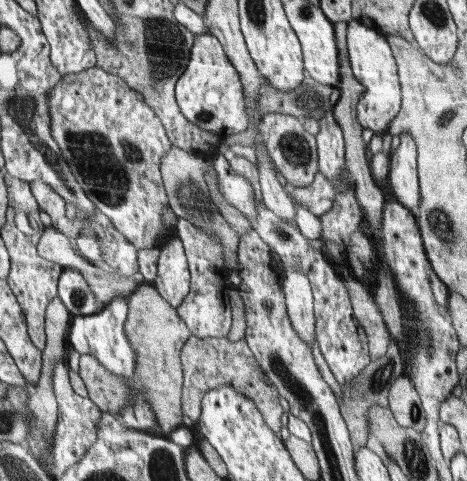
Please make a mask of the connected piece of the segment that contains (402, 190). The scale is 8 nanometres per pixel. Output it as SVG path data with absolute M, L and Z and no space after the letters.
M411 134L399 135L400 145L390 154L388 184L399 204L409 208L415 217L420 206L420 186L417 174L417 146Z

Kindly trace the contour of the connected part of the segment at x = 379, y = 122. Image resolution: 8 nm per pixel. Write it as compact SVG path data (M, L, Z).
M352 19L347 22L346 32L352 74L364 88L357 106L358 120L363 128L370 128L374 134L383 136L401 110L403 102L397 59L386 36L369 25Z

